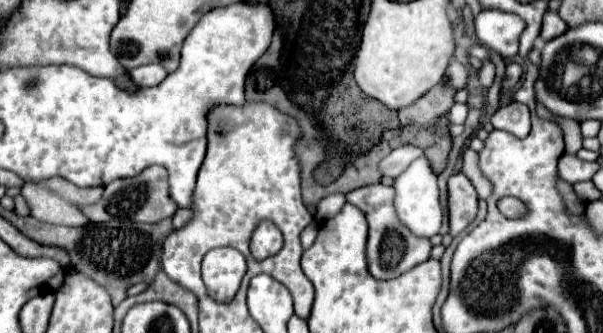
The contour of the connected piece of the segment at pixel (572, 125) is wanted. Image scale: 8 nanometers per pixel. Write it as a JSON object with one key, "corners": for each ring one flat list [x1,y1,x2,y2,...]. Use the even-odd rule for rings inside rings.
{"corners":[[538,111,540,117,558,121,560,127,564,129,564,141,566,141,566,153,578,153,582,149,582,133,580,133,580,121,568,119,568,117,558,117,558,115,548,115,544,111]]}

